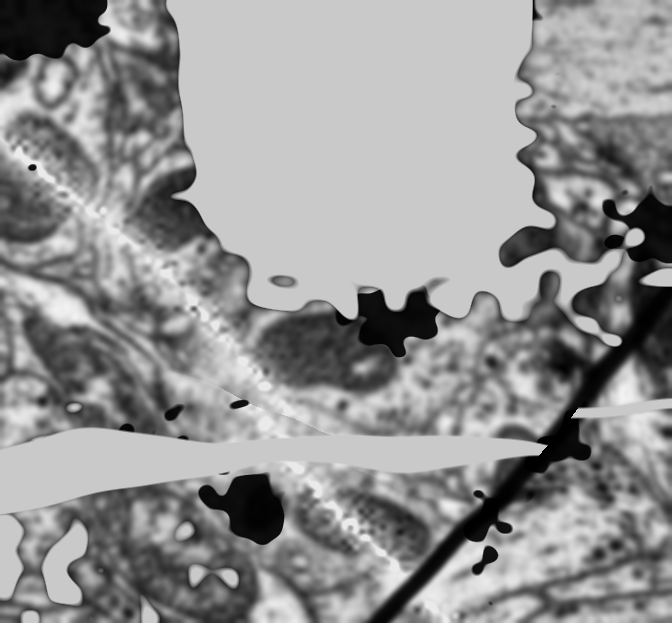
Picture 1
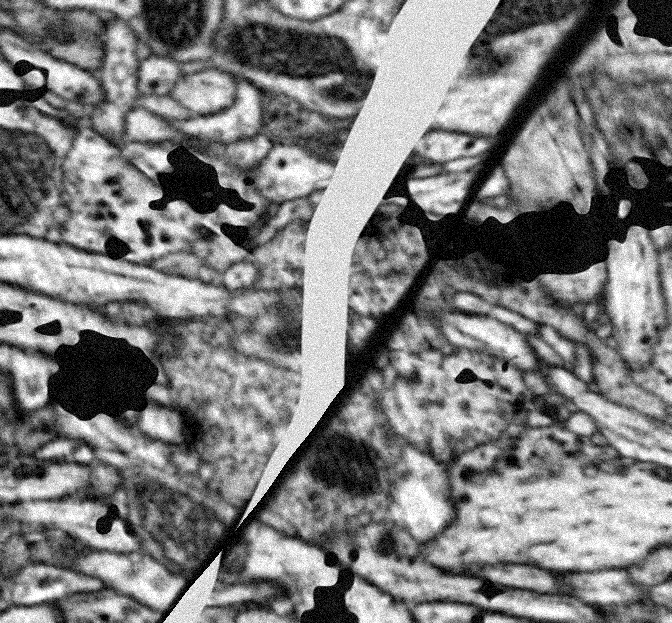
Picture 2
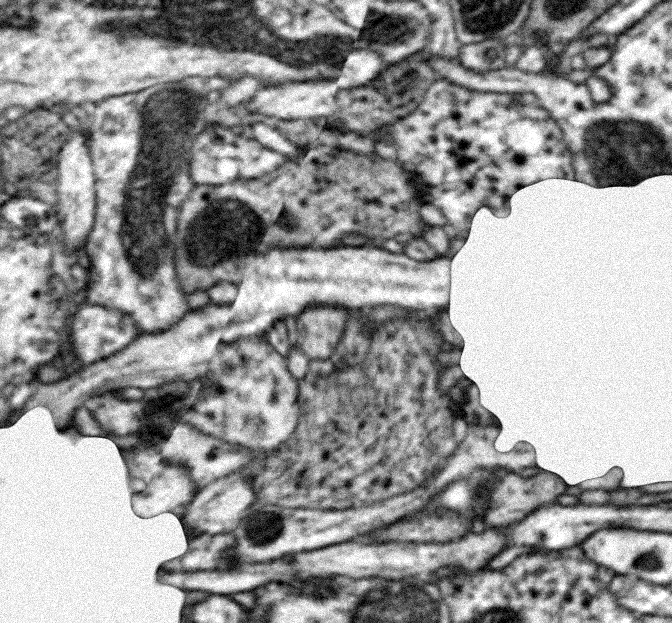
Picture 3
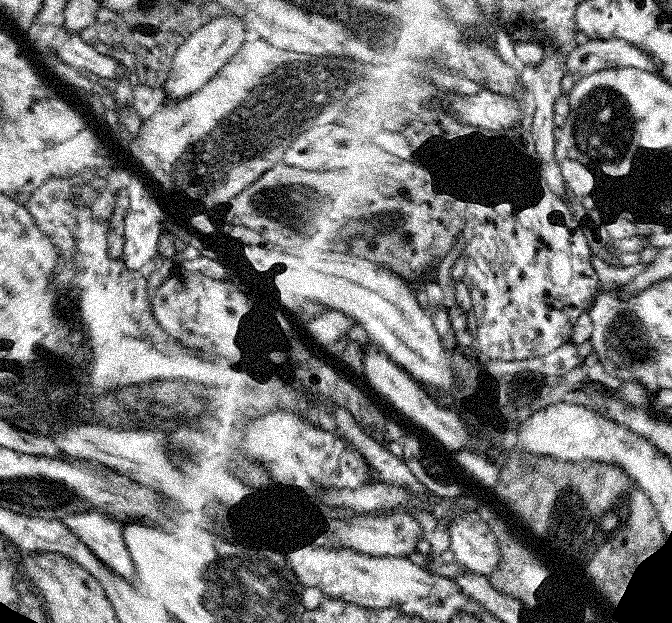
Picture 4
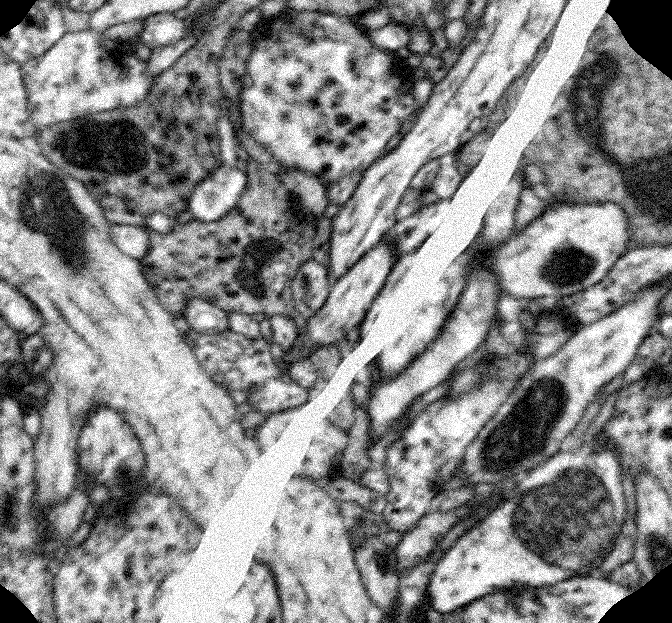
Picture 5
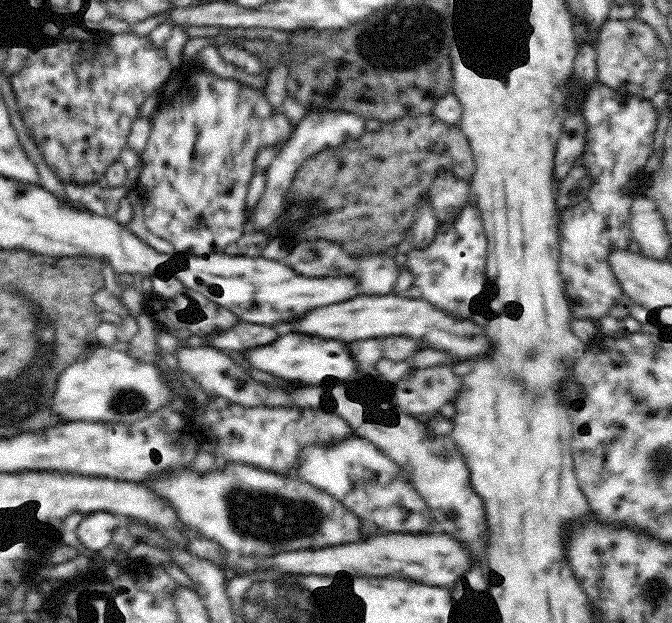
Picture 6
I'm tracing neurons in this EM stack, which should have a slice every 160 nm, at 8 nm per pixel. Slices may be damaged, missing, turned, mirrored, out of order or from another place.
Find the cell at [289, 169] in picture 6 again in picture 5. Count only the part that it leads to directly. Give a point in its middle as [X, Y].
[213, 199]

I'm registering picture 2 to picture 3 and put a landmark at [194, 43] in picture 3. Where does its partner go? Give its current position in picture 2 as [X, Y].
[532, 62]

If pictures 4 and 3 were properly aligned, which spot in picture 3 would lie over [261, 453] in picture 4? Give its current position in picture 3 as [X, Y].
[333, 503]

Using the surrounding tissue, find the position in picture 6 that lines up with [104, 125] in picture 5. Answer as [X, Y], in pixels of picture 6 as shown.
[374, 30]

